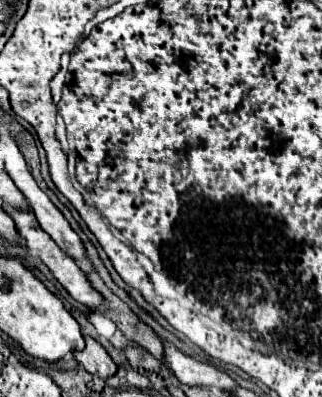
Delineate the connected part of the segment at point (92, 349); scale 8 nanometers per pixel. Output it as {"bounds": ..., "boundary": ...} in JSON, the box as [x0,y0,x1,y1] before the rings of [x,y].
{"bounds":[73,336,117,380],"boundary":[[[87,336],[85,342],[87,342],[85,350],[73,352],[75,360],[77,360],[87,372],[91,372],[91,374],[95,374],[95,376],[99,376],[99,378],[103,378],[103,380],[111,378],[111,376],[117,372],[117,366],[115,366],[115,362],[111,360],[111,356],[107,354],[107,350],[105,350],[95,338],[89,338],[89,336]]]}

